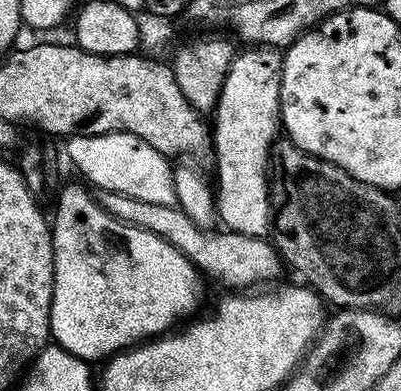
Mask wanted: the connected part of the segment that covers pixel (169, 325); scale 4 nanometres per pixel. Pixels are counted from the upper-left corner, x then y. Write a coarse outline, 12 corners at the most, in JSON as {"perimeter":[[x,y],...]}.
{"perimeter":[[79,183],[53,215],[51,339],[106,361],[170,332],[200,276]]}

